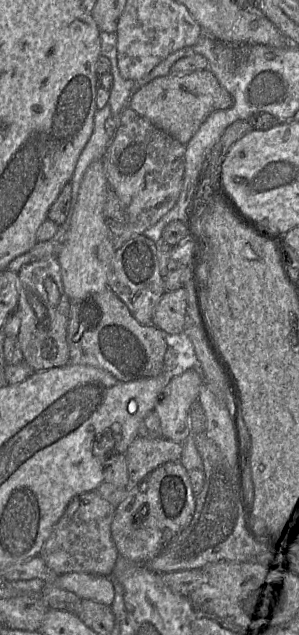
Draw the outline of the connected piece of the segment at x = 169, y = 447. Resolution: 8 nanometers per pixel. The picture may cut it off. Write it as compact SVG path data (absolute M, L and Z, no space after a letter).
M137 436L125 452L128 477L137 484L157 467L169 461L180 461L182 443L161 438Z

